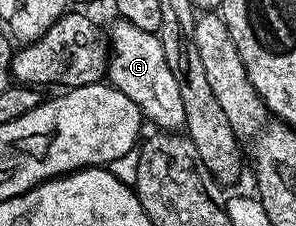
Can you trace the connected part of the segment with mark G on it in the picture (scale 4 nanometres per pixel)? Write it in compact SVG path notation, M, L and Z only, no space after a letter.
M119 20L109 30L109 61L106 77L110 85L116 86L143 113L144 119L163 132L179 132L184 129L187 117L181 104L181 91L177 89L177 80L165 64L165 52L161 49L158 34L141 32L133 24Z

